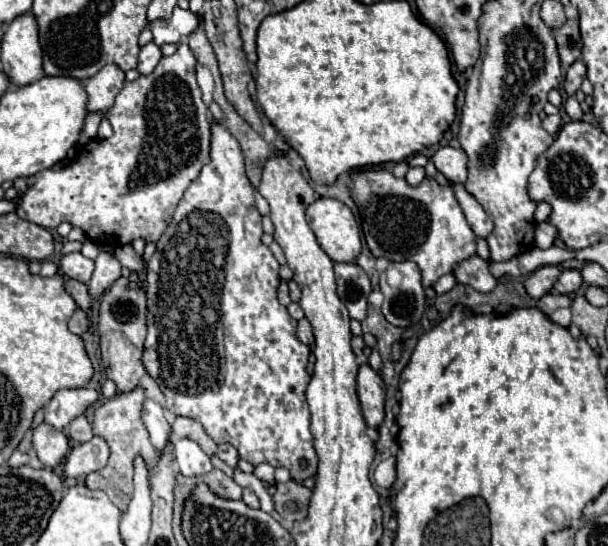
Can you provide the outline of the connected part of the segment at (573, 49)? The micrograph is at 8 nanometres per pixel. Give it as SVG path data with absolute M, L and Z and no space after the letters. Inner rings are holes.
M567 20L561 28L553 30L553 36L557 40L557 48L559 48L559 58L561 64L567 68L573 62L581 60L581 36L579 36L579 22L575 20Z

